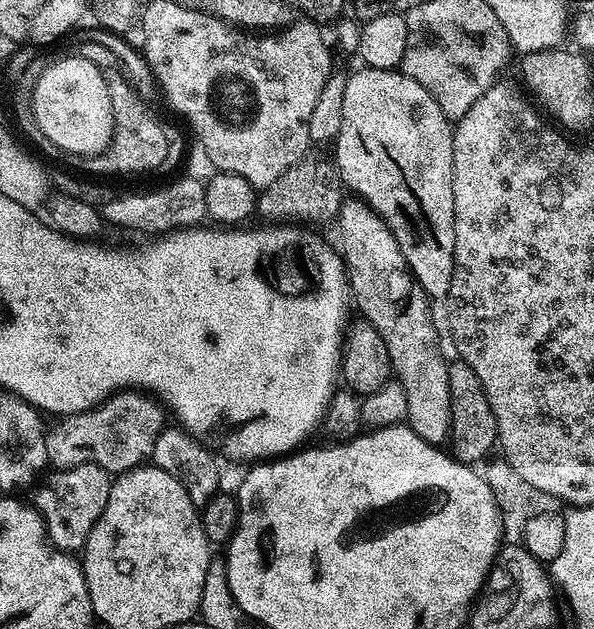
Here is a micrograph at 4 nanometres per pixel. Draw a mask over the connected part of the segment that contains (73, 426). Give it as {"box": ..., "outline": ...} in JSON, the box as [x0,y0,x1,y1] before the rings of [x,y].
{"box":[49,390,168,474],"outline":[[[119,390],[97,408],[73,412],[49,425],[49,463],[55,469],[95,464],[111,474],[145,465],[154,455],[156,438],[167,427],[168,416],[159,401],[137,390]]]}

